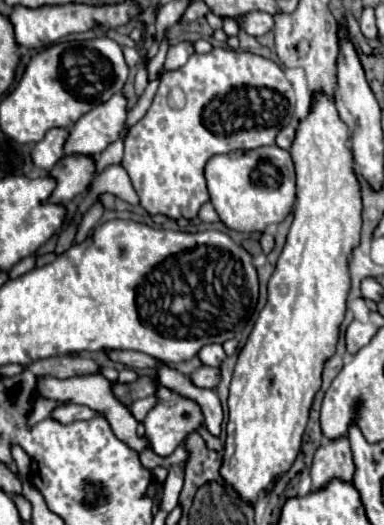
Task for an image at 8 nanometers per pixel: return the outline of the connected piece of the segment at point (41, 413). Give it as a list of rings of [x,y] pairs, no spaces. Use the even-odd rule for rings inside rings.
[[[43,397],[37,398],[33,405],[33,411],[28,417],[27,424],[29,427],[33,427],[33,425],[50,416],[51,412],[62,404],[66,403]]]

